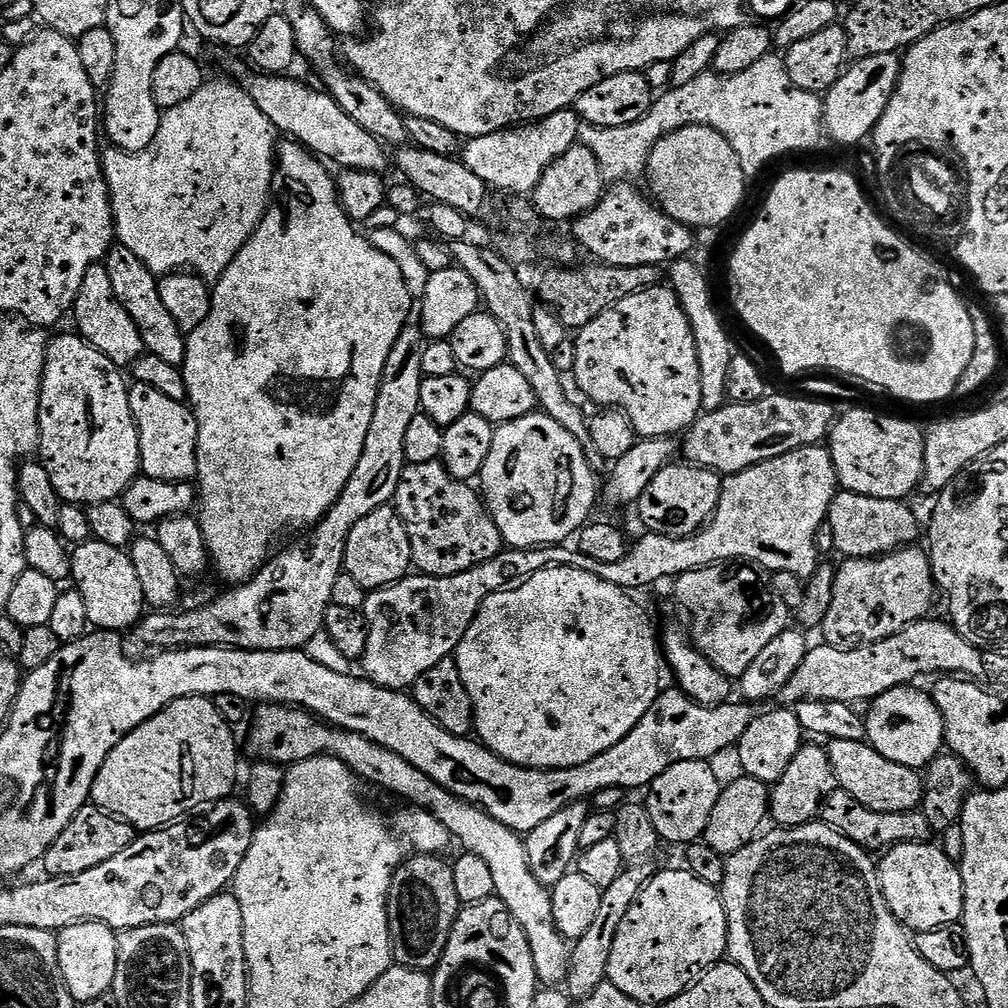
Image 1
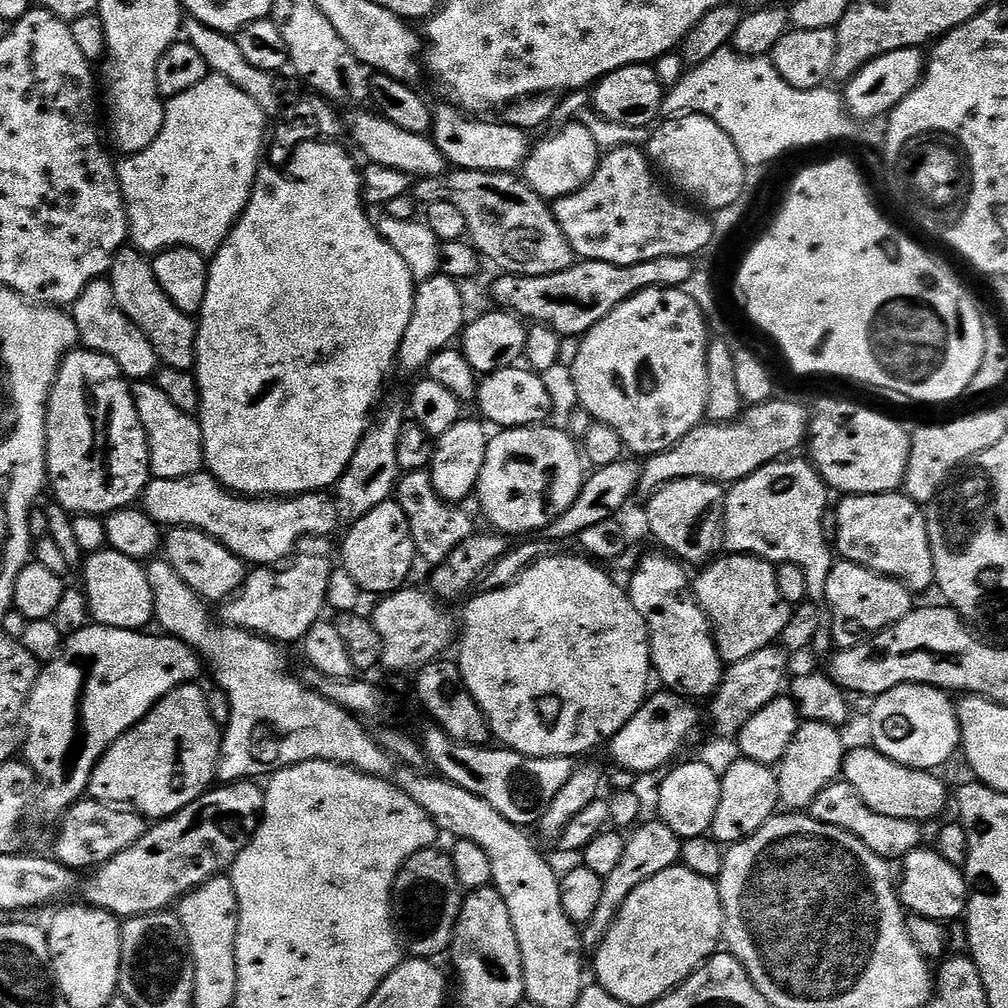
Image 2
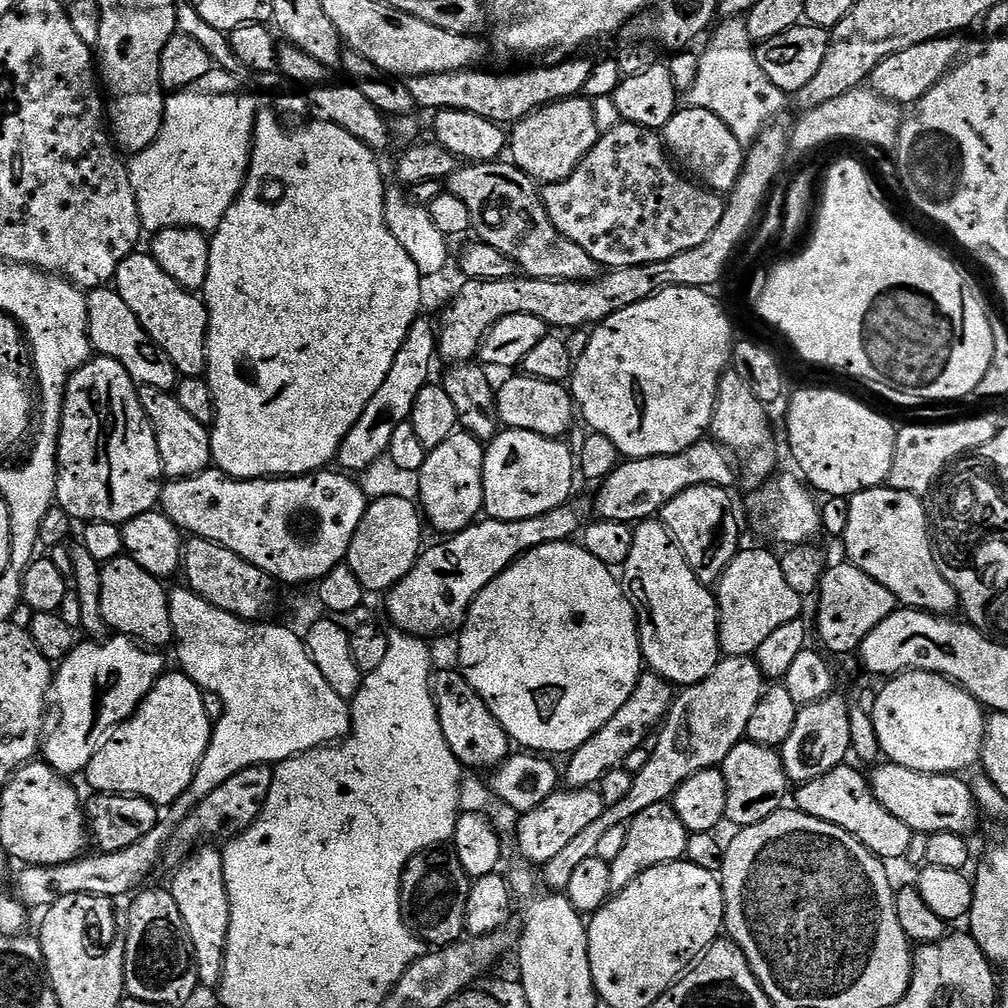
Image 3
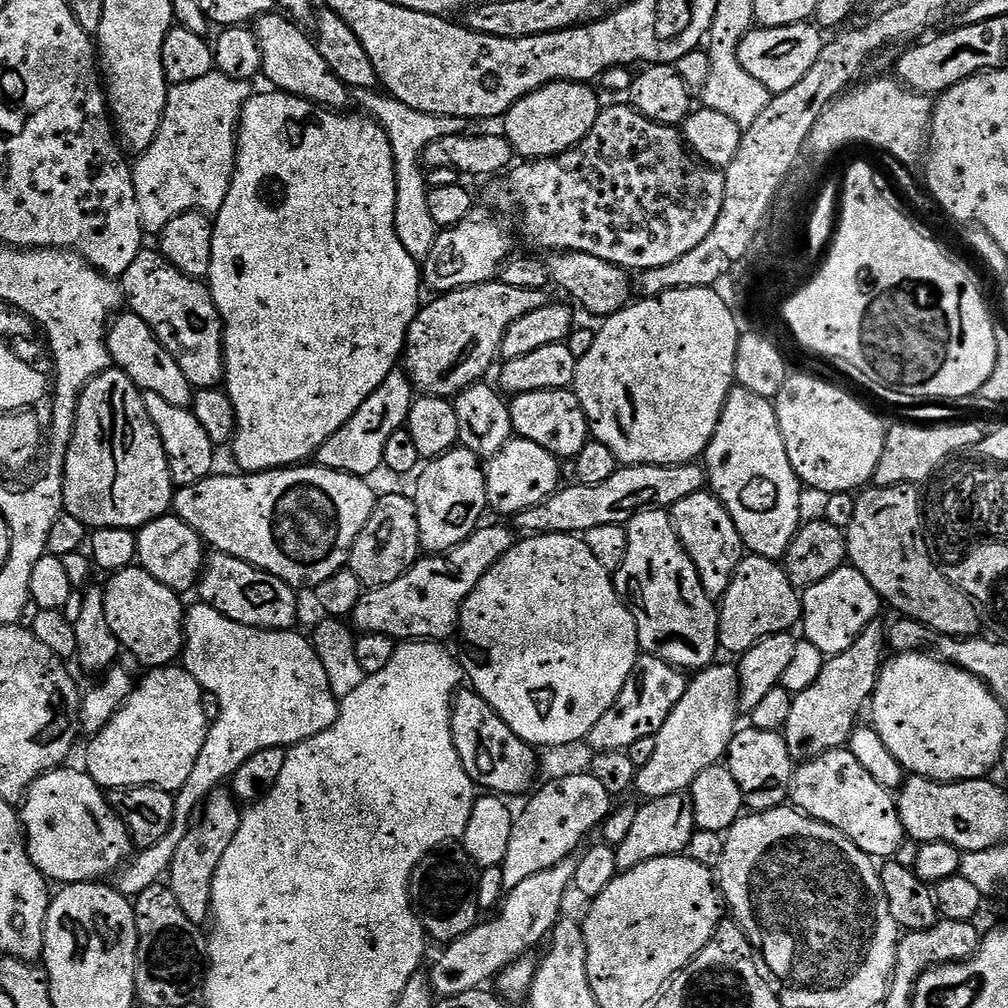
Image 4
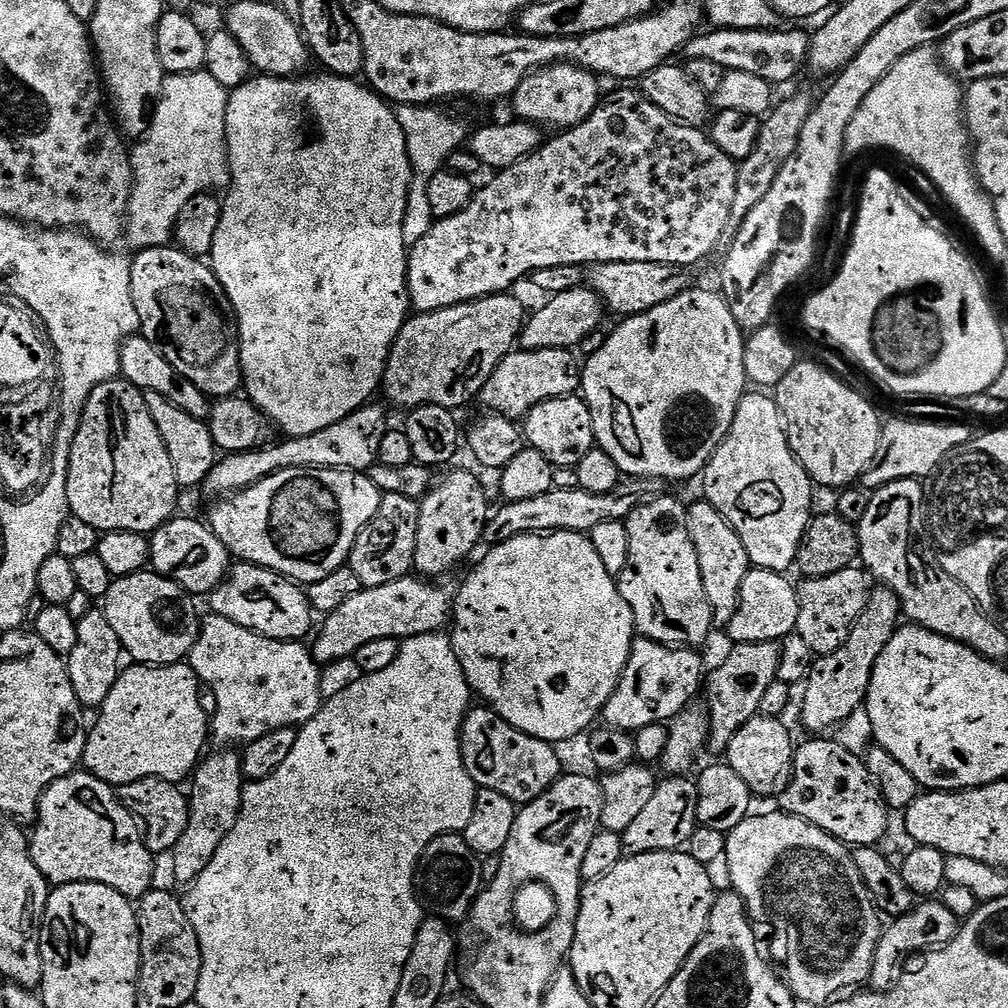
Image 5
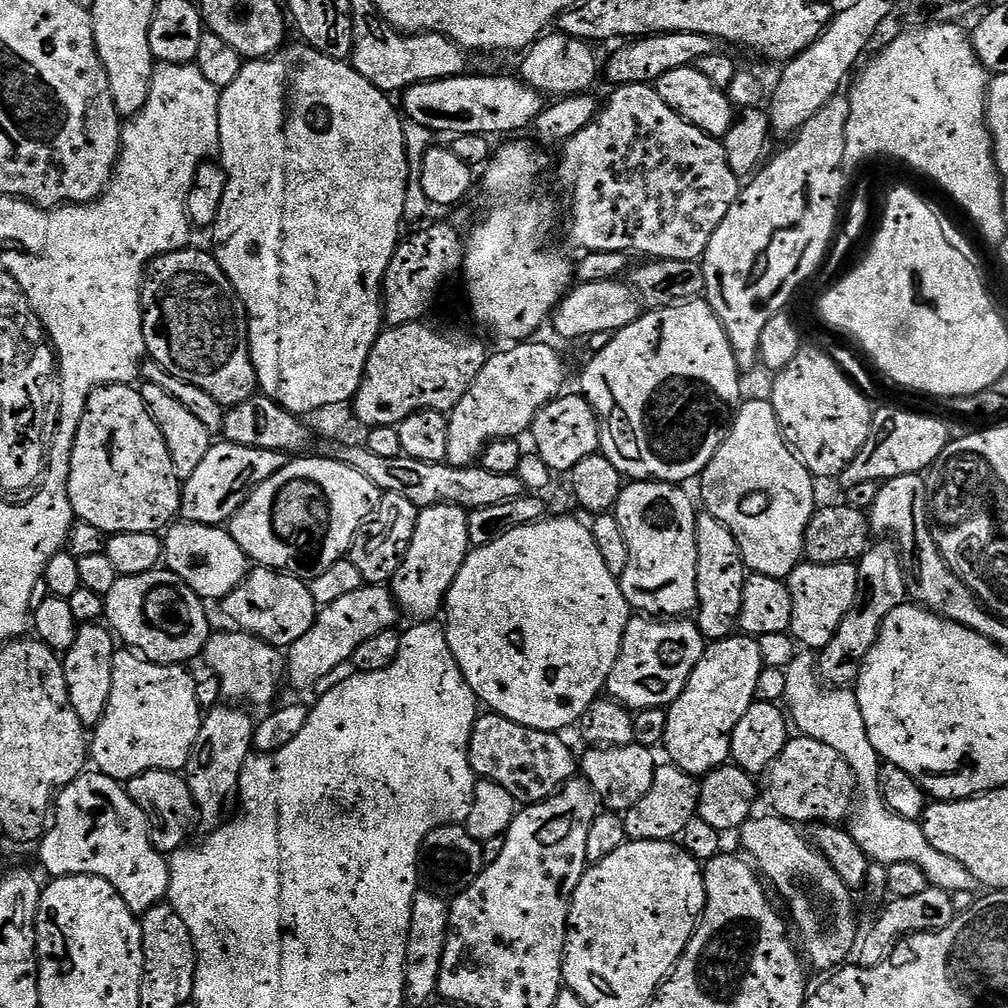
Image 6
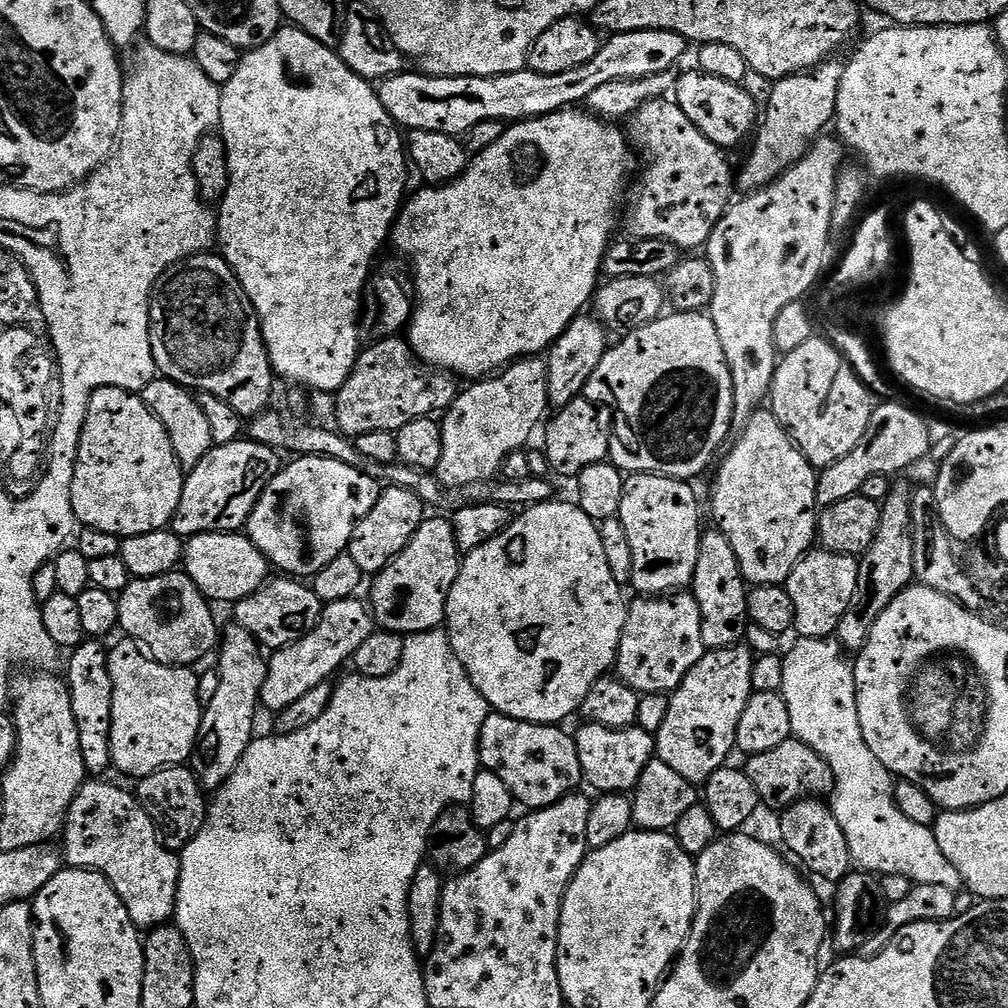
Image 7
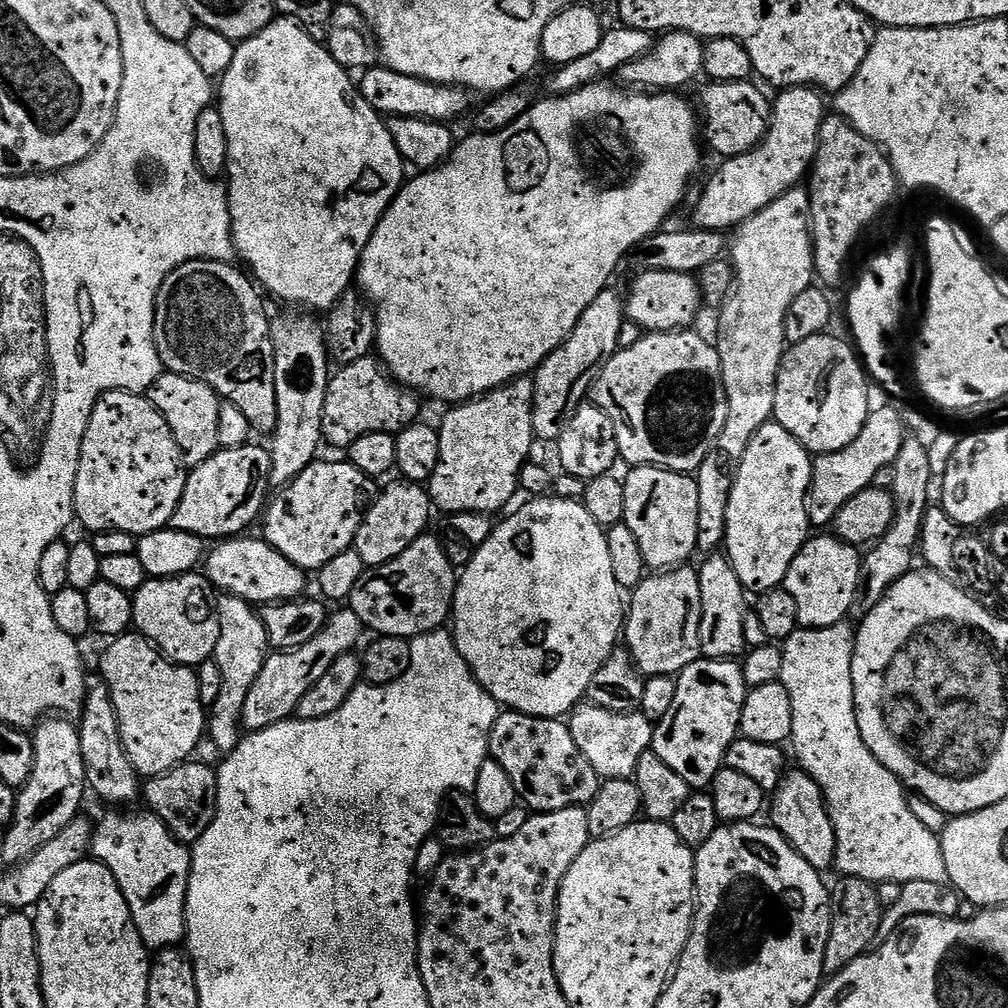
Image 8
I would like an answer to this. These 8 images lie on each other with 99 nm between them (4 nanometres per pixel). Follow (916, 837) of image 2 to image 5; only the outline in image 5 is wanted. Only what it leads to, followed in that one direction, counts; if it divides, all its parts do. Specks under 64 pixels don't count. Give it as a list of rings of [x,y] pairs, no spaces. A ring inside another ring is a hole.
[[[808,738],[804,745],[797,747],[792,753],[792,771],[784,791],[778,797],[779,807],[792,816],[802,818],[849,846],[876,846],[881,842],[884,831],[888,828],[890,809],[885,804],[880,793],[876,778],[872,777],[865,761],[846,746],[840,744],[839,739]]]

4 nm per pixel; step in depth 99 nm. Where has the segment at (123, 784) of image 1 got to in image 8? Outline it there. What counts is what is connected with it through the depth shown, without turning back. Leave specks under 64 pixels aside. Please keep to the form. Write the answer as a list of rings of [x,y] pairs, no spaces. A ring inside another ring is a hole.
[[[129,630],[115,637],[98,665],[99,675],[109,690],[109,698],[117,712],[122,746],[130,762],[141,777],[151,778],[176,768],[189,759],[188,756],[206,736],[206,704],[200,701],[200,680],[193,669],[174,664],[166,659],[144,636]]]

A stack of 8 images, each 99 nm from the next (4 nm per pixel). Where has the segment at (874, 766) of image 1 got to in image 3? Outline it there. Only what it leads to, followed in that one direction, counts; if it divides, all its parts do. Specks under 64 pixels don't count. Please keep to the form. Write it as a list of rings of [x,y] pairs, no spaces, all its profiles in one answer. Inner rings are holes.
[[[891,762],[881,763],[870,772],[872,793],[878,798],[878,802],[882,802],[884,809],[894,814],[898,822],[906,822],[906,826],[914,834],[920,832],[924,832],[923,834],[949,832],[959,836],[972,834],[976,828],[978,805],[971,787],[960,780],[963,779],[956,774],[934,776],[931,772],[910,770],[901,764]]]

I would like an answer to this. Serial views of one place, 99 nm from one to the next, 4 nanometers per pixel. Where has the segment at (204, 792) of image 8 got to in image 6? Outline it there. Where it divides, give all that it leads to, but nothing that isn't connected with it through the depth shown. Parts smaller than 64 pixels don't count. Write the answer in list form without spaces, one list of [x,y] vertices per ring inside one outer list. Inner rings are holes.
[[[150,770],[127,781],[126,787],[132,801],[140,807],[142,814],[146,814],[148,833],[158,851],[165,854],[179,852],[189,843],[188,835],[192,827],[197,827],[198,813],[194,794],[190,794],[188,781],[180,772]]]

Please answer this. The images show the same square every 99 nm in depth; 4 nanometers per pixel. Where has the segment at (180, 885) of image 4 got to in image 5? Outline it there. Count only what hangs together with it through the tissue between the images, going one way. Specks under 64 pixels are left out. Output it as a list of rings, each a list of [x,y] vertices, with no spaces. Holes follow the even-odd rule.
[[[236,750],[220,751],[224,752],[209,751],[190,780],[192,792],[190,788],[188,825],[170,853],[172,876],[181,886],[195,882],[198,874],[210,866],[210,858],[214,858],[214,854],[218,854],[218,846],[222,846],[222,838],[234,830],[234,822],[238,822],[240,817],[240,803],[246,783],[242,756]]]

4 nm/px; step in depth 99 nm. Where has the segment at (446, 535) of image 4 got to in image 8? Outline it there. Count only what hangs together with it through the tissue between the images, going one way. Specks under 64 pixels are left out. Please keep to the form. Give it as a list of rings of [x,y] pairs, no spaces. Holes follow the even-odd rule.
[[[425,534],[419,536],[406,550],[384,563],[380,567],[367,569],[351,590],[348,599],[348,607],[358,615],[361,625],[368,631],[372,630],[375,635],[402,637],[411,640],[422,633],[432,632],[436,628],[443,627],[449,619],[452,607],[453,594],[455,592],[458,574],[444,547],[440,544],[439,535]]]

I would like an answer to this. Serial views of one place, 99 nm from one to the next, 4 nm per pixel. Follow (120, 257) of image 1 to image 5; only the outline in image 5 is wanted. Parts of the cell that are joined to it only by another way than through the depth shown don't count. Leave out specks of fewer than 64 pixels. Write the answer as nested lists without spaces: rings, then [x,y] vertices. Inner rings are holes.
[[[175,246],[142,248],[135,255],[131,257],[130,290],[134,298],[134,310],[138,310],[140,319],[139,335],[145,336],[160,350],[166,362],[170,362],[170,366],[182,374],[182,378],[194,382],[194,386],[198,386],[198,390],[205,392],[208,397],[237,395],[242,388],[240,338],[229,313],[224,313],[216,301],[221,299],[222,293],[211,267],[201,257],[186,254]]]

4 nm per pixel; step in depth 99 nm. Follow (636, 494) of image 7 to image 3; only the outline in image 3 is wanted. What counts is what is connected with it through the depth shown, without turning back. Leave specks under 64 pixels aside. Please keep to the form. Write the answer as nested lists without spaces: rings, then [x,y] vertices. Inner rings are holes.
[[[659,519],[635,525],[634,546],[622,565],[622,587],[636,609],[645,665],[673,686],[706,679],[722,659],[718,601],[713,589],[690,570],[682,550]]]

